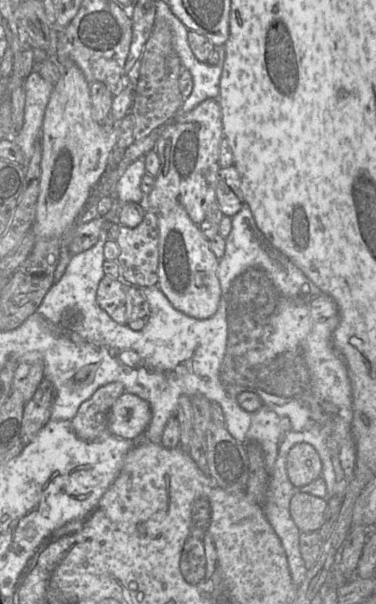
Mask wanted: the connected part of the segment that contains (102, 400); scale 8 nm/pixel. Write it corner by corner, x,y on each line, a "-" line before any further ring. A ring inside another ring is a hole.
111,382
98,388
84,401
71,420
71,428
85,442
94,442
108,433
108,415
115,401
125,392
123,384

